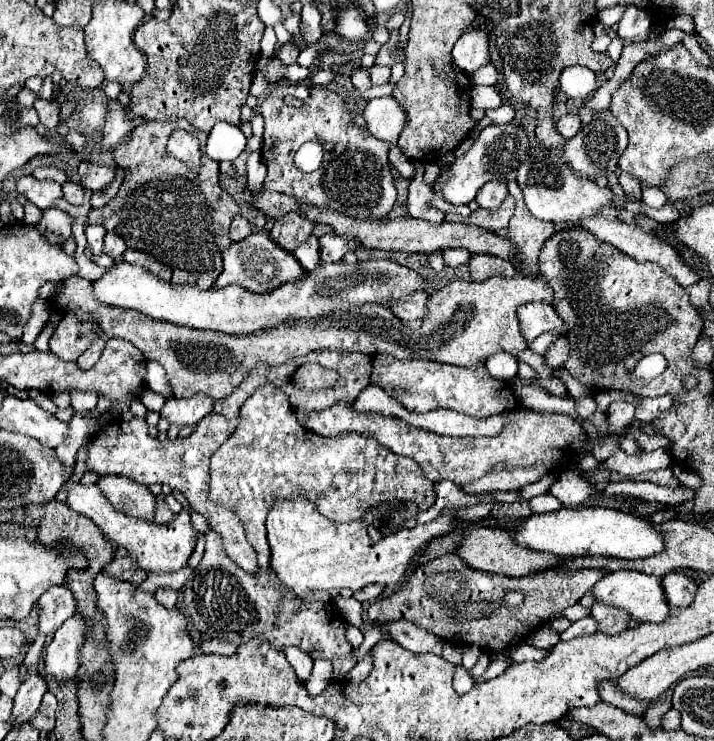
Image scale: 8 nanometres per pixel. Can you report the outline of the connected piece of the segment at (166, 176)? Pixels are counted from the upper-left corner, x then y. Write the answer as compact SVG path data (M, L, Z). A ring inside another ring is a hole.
M188 120L141 122L133 128L129 142L119 144L113 154L117 168L127 168L127 176L117 196L103 208L91 208L89 212L89 224L99 224L107 232L119 234L129 248L147 252L165 262L175 272L171 278L173 284L197 284L201 290L213 288L223 270L221 252L231 244L229 224L239 212L237 202L219 188L219 164L205 156L205 140L205 133ZM175 130L191 132L196 138L199 136L197 139L203 151L199 168L187 168L167 154L165 144ZM179 210L183 212L181 216L177 214ZM163 216L169 216L169 220L157 230Z

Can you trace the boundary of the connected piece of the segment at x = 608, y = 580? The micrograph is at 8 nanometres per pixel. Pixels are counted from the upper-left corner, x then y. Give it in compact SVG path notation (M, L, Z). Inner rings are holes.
M617 570L601 578L593 586L593 594L601 602L625 608L637 622L663 622L669 612L669 602L667 602L659 576L649 576L649 574L641 574L633 570Z

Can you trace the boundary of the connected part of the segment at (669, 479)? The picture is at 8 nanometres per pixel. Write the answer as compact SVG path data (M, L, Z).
M669 468L665 470L655 470L655 472L649 472L649 482L655 482L659 486L679 486L677 478L673 476L673 472Z

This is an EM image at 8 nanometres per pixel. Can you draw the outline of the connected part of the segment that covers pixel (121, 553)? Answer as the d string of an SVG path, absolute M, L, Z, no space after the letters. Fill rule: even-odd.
M117 548L115 550L113 562L107 564L107 568L103 572L109 574L109 576L113 576L113 578L119 578L119 580L123 578L123 580L127 580L127 582L131 582L135 586L139 586L147 578L147 574L143 572L143 568L139 570L137 562L133 558L129 558L129 552L125 548Z

